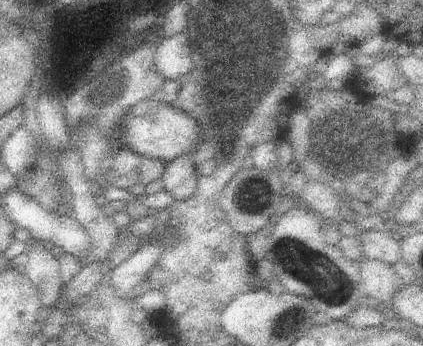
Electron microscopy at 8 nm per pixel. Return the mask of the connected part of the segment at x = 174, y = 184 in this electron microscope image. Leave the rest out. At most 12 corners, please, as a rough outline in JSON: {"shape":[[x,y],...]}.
{"shape":[[191,154],[165,164],[161,181],[176,200],[197,189]]}

